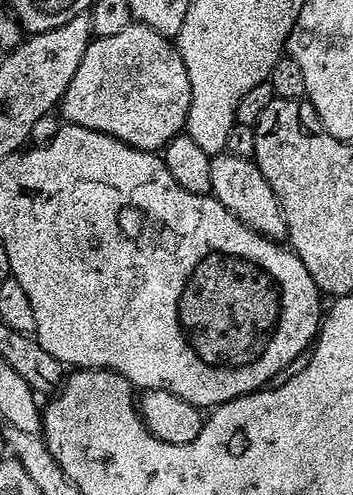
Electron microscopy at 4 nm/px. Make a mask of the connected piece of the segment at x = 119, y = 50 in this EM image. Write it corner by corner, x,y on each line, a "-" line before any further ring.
130,23
127,27
123,27
123,31
119,31
116,35
93,37
90,40
87,51
83,55
83,63
79,63
79,71
75,71
75,79
71,79
64,97
61,98
59,113
65,116
64,120
70,125
82,125
88,129
106,133
123,143
127,143
132,149
141,149
145,153
157,153
164,150
166,143
184,130
185,120
189,114
190,107
191,79
187,79
187,67
183,67
183,59
177,54
176,44
170,38
159,35
151,27
140,23

